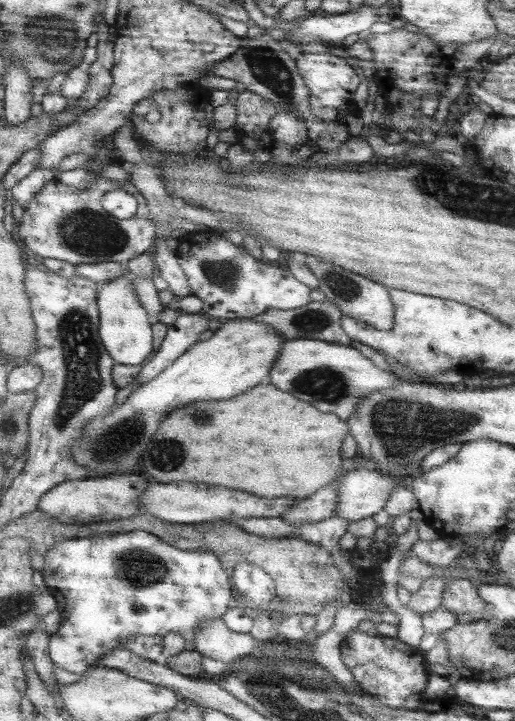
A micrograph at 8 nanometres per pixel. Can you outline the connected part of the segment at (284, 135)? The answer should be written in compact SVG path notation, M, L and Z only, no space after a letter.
M279 110L271 119L269 128L274 140L279 144L287 144L292 148L301 148L308 140L308 126L302 116L296 112Z

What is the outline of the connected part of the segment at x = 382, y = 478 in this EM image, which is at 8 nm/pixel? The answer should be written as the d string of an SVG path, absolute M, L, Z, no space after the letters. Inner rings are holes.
M361 468L342 472L338 480L336 515L351 522L377 514L397 486L397 479L393 475Z

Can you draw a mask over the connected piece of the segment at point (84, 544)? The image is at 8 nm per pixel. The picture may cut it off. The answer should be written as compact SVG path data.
M143 530L88 536L87 538L83 537L58 542L45 555L42 576L46 587L55 588L63 595L63 606L60 606L61 612L63 612L62 625L50 642L51 658L57 667L79 675L82 675L83 672L85 673L93 662L109 652L121 649L125 641L137 635L164 637L166 634L174 632L185 638L188 650L193 650L194 644L196 644L196 630L199 626L202 626L206 620L214 620L214 618L223 619L230 609L229 602L233 602L233 596L235 595L233 590L231 590L231 580L229 580L227 570L225 570L220 558L213 554L211 550L181 550L180 547L165 542L164 539L159 538L156 534L143 532Z

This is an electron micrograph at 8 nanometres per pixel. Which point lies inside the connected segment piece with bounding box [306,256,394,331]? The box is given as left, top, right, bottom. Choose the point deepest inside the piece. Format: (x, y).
(358, 298)

